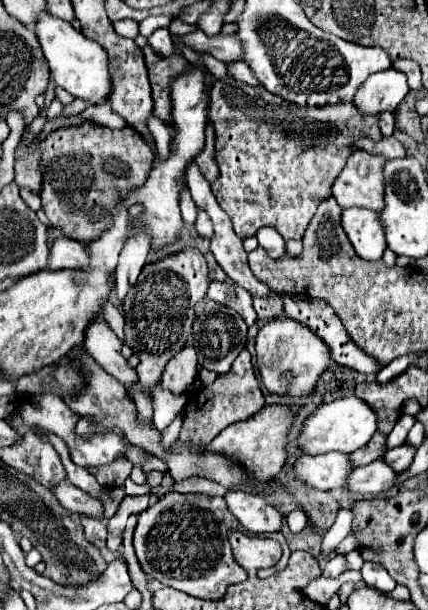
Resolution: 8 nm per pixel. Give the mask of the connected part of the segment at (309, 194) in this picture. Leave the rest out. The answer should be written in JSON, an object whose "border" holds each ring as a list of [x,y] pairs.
{"border":[[[233,76],[215,80],[209,92],[209,118],[217,136],[217,164],[221,176],[213,182],[213,194],[221,210],[231,218],[239,238],[255,236],[261,226],[275,226],[285,240],[303,238],[309,220],[315,214],[317,202],[331,196],[331,184],[343,170],[347,158],[355,152],[353,142],[361,138],[381,140],[379,114],[363,114],[353,102],[349,102],[349,124],[343,124],[343,102],[333,106],[297,106],[267,92],[263,86],[249,86]]]}

